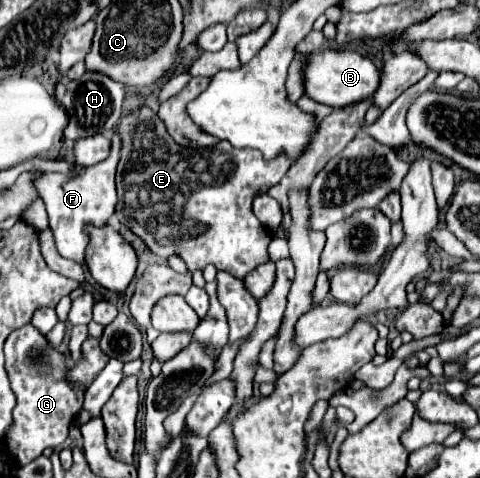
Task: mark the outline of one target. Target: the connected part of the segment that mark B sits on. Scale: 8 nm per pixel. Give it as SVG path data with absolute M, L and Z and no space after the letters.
M325 48L309 56L309 64L305 70L305 94L321 104L333 108L347 108L359 100L373 98L375 90L379 88L379 74L379 68L355 50Z

